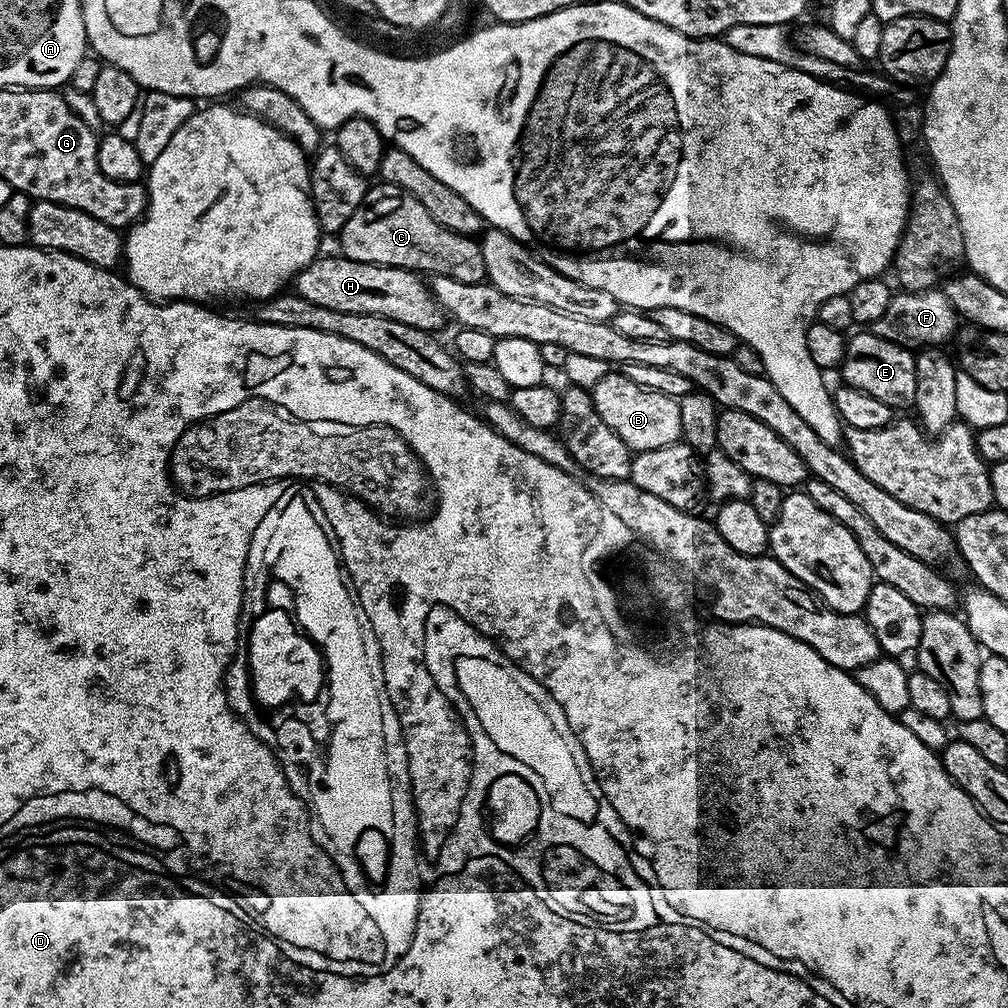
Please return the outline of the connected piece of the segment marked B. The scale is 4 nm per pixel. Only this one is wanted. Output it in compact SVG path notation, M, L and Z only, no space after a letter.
M620 370L608 371L590 391L594 410L598 410L602 422L606 422L633 453L658 450L658 446L670 446L681 439L682 414L678 400L651 392L649 388L638 386L638 382L630 382Z

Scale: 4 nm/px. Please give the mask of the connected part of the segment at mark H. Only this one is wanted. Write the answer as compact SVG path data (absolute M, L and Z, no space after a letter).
M342 254L336 256L317 255L316 259L296 275L294 291L297 296L326 306L326 310L342 310L350 314L378 314L394 322L406 322L418 330L433 334L446 321L446 313L436 299L425 277L409 268L387 268L370 262L354 262Z

